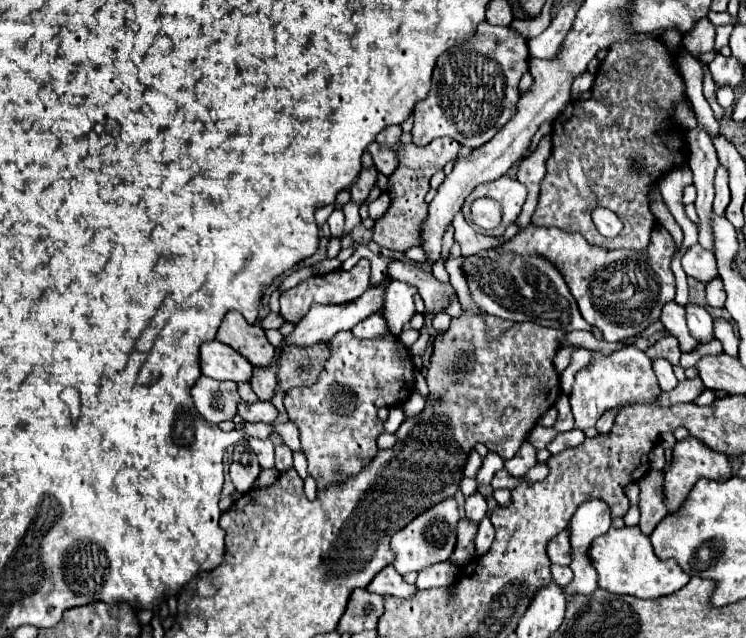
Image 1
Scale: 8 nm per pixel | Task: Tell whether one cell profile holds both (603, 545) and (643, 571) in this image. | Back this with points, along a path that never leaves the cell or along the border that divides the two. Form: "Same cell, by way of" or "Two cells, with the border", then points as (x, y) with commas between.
Same cell, by way of (624, 555)

